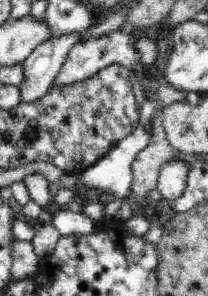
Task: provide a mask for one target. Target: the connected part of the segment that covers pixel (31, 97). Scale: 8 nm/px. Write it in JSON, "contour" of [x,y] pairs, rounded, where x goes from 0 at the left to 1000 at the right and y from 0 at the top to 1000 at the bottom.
{"contour":[[[389,115],[236,132],[106,209],[106,270],[87,284],[106,351],[163,351],[240,318],[250,277],[298,233],[327,176],[380,142]]]}

